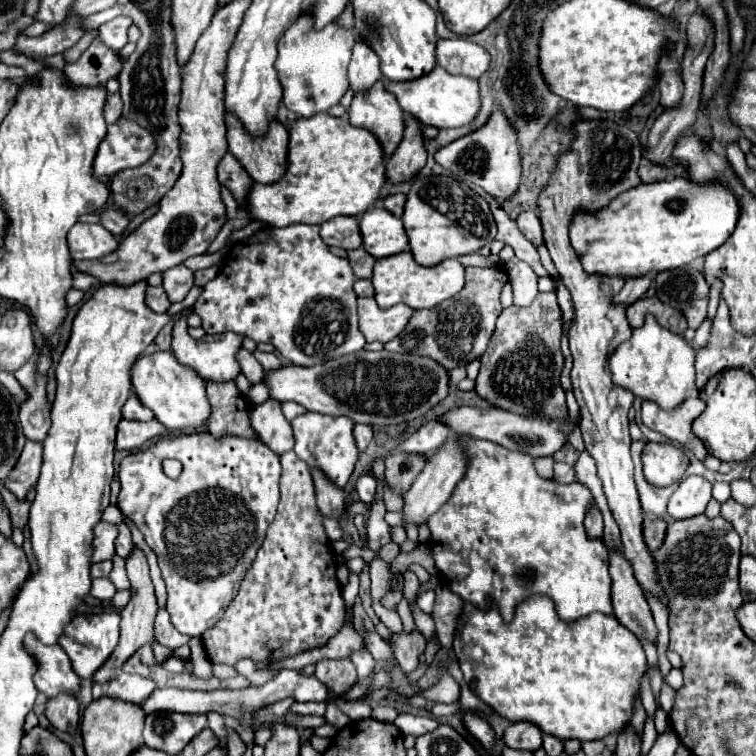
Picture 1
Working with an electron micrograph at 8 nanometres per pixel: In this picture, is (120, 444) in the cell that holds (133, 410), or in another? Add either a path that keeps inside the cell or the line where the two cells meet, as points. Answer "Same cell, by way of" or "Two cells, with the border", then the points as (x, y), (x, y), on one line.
Two cells, with the border (122, 419), (141, 422), (148, 422), (149, 420), (155, 419)

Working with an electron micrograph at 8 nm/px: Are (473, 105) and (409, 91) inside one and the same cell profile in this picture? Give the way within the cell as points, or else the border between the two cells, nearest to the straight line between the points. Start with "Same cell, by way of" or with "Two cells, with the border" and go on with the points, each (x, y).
Same cell, by way of (440, 97)

